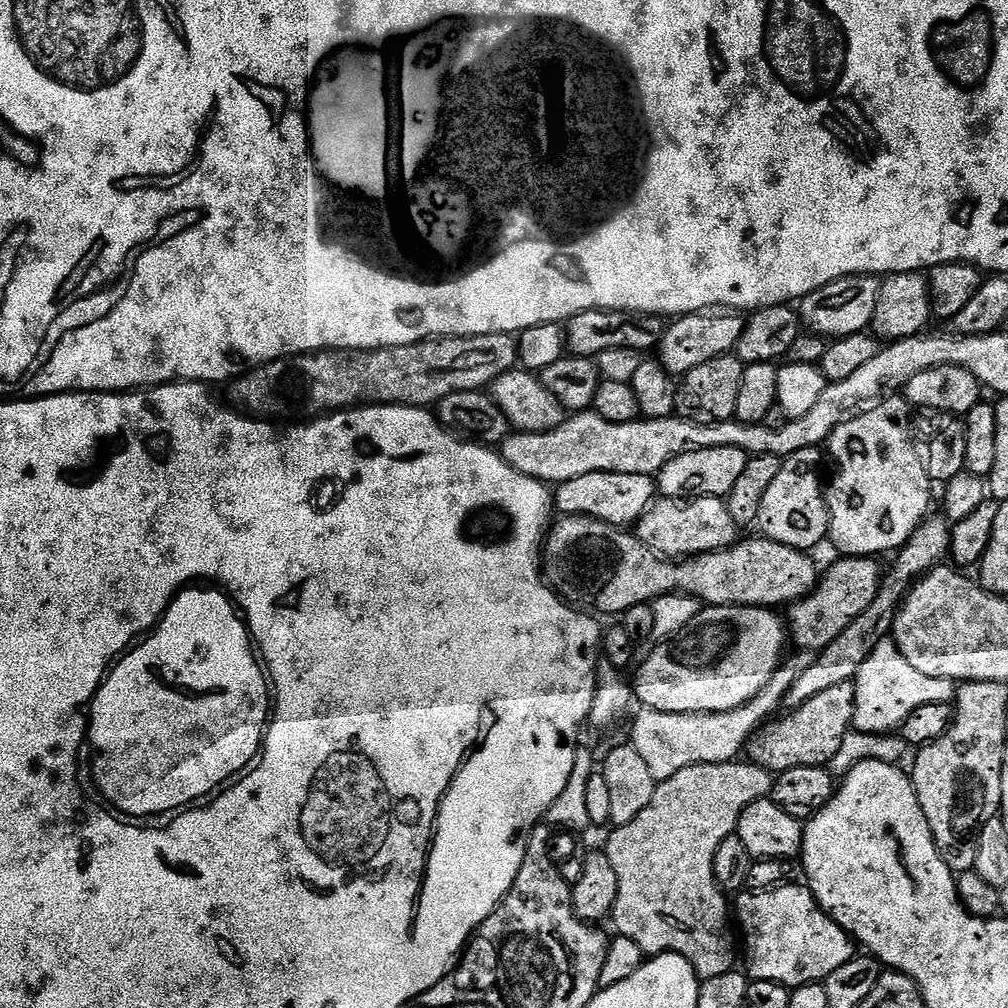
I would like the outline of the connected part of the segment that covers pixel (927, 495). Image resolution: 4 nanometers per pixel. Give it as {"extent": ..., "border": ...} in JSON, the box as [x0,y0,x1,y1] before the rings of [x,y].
{"extent":[826,394,934,558],"border":[[[892,394],[887,398],[875,404],[869,412],[862,412],[852,417],[851,420],[845,420],[843,424],[839,424],[835,430],[833,430],[831,436],[826,441],[826,452],[836,459],[836,464],[840,467],[840,473],[836,476],[836,481],[832,484],[832,492],[827,493],[826,499],[828,501],[828,536],[830,537],[830,544],[837,548],[837,553],[844,556],[867,556],[869,558],[879,557],[879,552],[889,552],[889,554],[895,553],[897,550],[904,547],[907,540],[914,534],[914,530],[920,523],[929,515],[930,509],[928,509],[928,503],[932,500],[932,488],[934,489],[933,481],[929,480],[926,470],[922,466],[922,462],[918,458],[916,453],[916,446],[914,443],[913,433],[910,431],[904,423],[908,420],[908,412],[910,413],[910,405],[903,395]]]}

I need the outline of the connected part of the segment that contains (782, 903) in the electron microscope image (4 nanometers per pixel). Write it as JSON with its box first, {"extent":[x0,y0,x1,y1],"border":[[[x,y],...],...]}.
{"extent":[734,882,854,990],"border":[[[785,882],[771,890],[744,890],[735,897],[734,900],[734,912],[740,915],[740,924],[744,927],[744,940],[748,945],[743,945],[742,956],[748,959],[748,968],[746,972],[752,980],[769,980],[775,984],[783,984],[785,988],[791,990],[802,986],[803,984],[815,984],[817,982],[823,982],[830,974],[834,974],[834,970],[838,970],[838,966],[846,966],[846,962],[850,962],[854,955],[854,941],[847,932],[842,930],[842,926],[838,926],[836,922],[831,920],[829,916],[817,905],[815,898],[812,896],[811,890],[807,886],[801,886],[800,888],[793,882]]]}

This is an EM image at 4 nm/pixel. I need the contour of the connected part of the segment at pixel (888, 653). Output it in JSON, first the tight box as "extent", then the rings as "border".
{"extent":[852,638,957,736],"border":[[[891,638],[874,646],[874,654],[862,662],[862,670],[858,670],[854,683],[856,705],[852,728],[868,736],[880,736],[883,732],[895,733],[906,722],[906,718],[918,710],[918,706],[926,706],[930,702],[952,704],[957,690],[957,685],[951,680],[930,678],[930,674],[914,670],[914,666],[902,658],[902,650],[898,650],[896,641]]]}

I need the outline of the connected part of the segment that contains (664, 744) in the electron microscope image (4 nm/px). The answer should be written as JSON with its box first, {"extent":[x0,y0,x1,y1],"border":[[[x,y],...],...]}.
{"extent":[630,649,816,782],"border":[[[797,649],[783,661],[771,676],[770,682],[748,703],[728,712],[687,712],[685,715],[673,712],[655,712],[652,709],[640,711],[632,726],[630,743],[638,750],[650,769],[650,774],[659,782],[678,774],[686,766],[700,764],[727,764],[735,761],[747,747],[753,734],[783,705],[784,698],[795,679],[807,671],[816,660],[816,652]]]}

